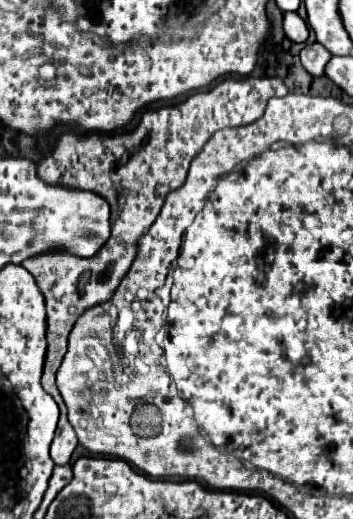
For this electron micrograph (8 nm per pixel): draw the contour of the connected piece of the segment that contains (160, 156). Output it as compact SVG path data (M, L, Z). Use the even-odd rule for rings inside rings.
M229 77L215 85L209 93L199 91L179 105L160 105L158 108L143 111L137 129L129 135L125 131L113 135L86 135L74 128L67 129L71 130L70 133L61 135L57 147L51 153L47 153L39 163L39 173L41 177L45 177L45 181L53 185L91 189L93 193L105 197L113 205L113 233L105 243L105 249L101 249L101 253L89 259L77 259L65 255L59 257L59 253L63 252L55 251L29 258L21 264L37 277L37 285L41 285L41 291L45 293L47 301L49 357L45 361L45 373L41 377L41 383L43 389L57 401L61 409L59 429L51 443L51 459L57 465L67 465L77 447L75 429L67 421L67 407L55 385L55 373L67 353L67 339L75 321L85 309L103 303L113 295L121 277L129 271L133 263L139 237L157 219L167 193L185 183L189 163L203 147L203 143L219 129L241 127L257 121L263 115L265 105L271 97L283 97L287 93L289 91L285 83L277 77Z

